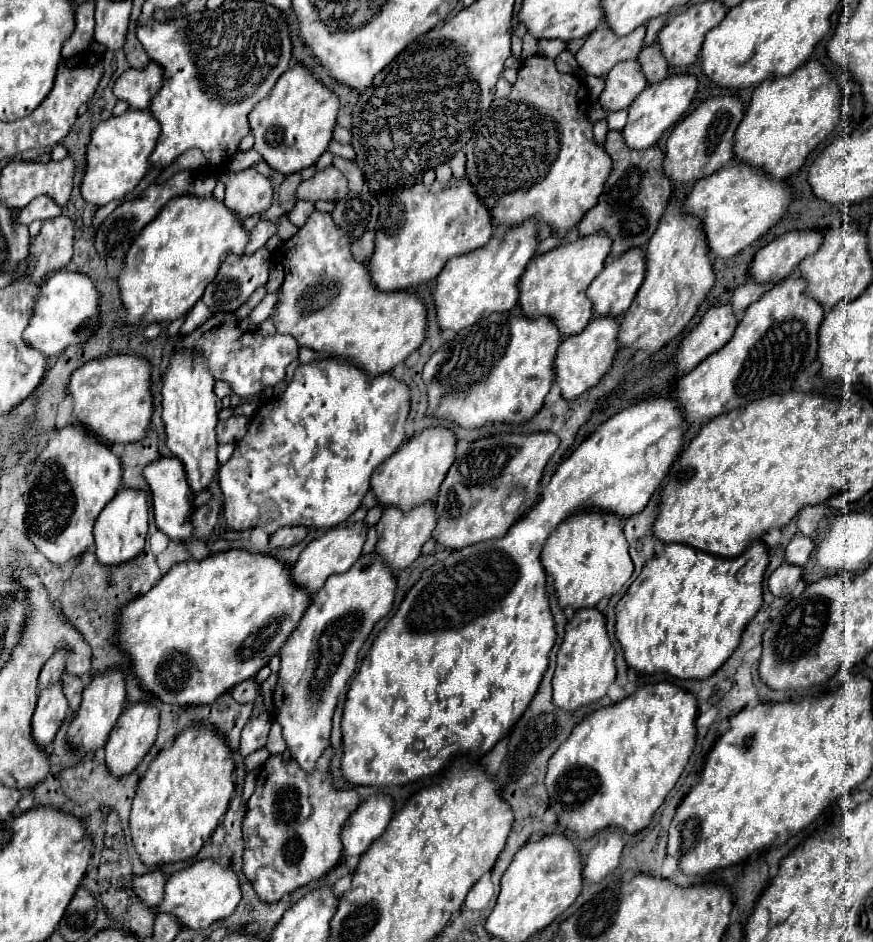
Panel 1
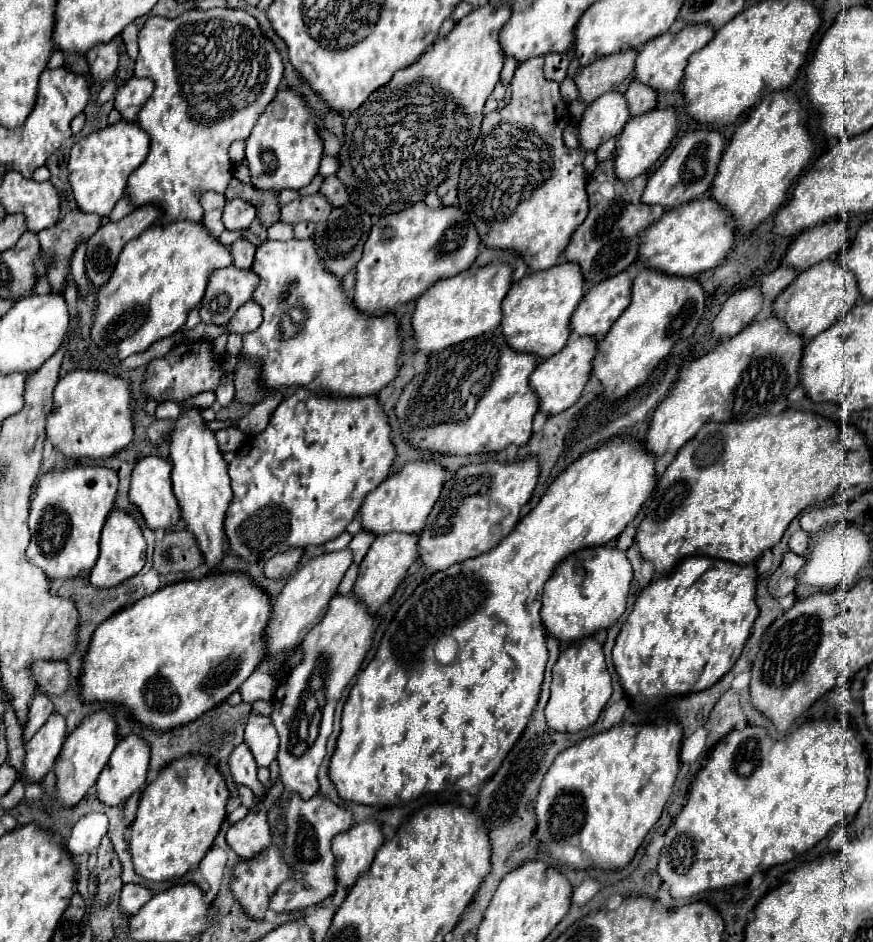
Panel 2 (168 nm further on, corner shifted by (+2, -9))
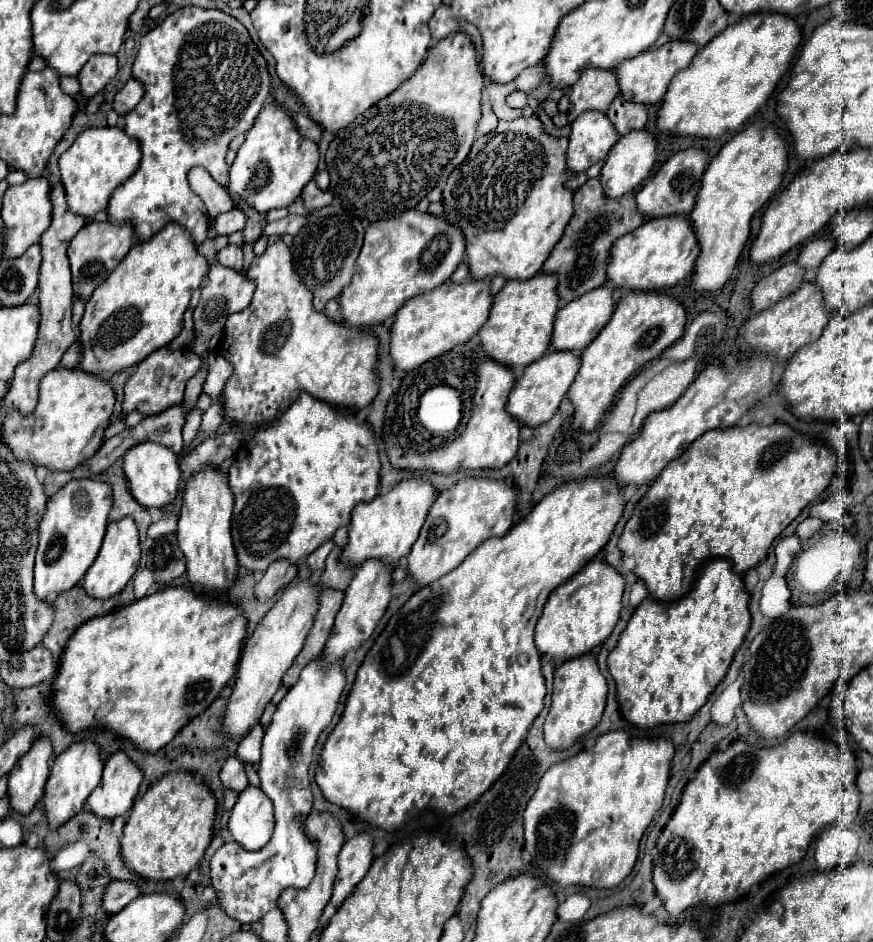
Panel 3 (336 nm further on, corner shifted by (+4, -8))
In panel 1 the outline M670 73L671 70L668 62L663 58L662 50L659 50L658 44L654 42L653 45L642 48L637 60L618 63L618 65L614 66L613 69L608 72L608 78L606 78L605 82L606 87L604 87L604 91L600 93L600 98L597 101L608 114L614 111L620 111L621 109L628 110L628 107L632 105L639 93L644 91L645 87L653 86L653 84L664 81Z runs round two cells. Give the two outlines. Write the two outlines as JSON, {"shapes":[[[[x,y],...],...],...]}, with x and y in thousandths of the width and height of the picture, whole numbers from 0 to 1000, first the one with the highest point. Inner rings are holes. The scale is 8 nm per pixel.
{"shapes":[[[[749,45],[733,54],[730,66],[732,74],[735,74],[737,83],[743,91],[756,88],[769,77],[765,66],[759,62],[758,53],[755,53],[754,47]]],[[[730,64],[708,67],[696,76],[695,82],[694,92],[684,107],[696,121],[711,116],[719,117],[732,99],[743,91],[735,74],[732,74]]]]}

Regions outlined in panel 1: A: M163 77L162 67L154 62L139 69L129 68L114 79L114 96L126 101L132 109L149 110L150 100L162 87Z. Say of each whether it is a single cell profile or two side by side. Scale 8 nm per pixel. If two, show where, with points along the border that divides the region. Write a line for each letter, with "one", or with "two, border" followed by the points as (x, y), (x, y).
A: one

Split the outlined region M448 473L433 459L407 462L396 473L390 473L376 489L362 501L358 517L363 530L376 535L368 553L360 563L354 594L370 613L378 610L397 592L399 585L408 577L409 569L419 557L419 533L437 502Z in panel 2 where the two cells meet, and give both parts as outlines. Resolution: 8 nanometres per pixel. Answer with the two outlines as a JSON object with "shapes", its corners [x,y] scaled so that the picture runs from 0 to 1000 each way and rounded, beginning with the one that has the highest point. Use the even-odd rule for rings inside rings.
{"shapes":[[[[496,487],[466,490],[454,502],[447,502],[415,532],[410,549],[415,553],[416,563],[428,568],[449,565],[482,566],[513,505],[506,494]]],[[[449,565],[432,567],[422,587],[412,598],[410,613],[405,622],[405,631],[422,645],[424,651],[433,652],[433,648],[455,628],[457,621],[467,613],[468,604],[480,591],[480,567]]]]}

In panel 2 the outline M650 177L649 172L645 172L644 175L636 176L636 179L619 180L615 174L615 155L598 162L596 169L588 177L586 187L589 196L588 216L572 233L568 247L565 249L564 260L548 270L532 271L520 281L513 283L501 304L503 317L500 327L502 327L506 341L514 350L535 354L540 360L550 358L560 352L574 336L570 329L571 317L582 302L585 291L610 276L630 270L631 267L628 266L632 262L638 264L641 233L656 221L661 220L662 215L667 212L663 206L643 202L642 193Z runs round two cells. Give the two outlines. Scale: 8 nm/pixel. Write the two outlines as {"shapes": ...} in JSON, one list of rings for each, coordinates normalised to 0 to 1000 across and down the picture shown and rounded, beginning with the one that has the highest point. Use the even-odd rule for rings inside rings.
{"shapes":[[[[704,165],[685,172],[674,188],[671,203],[675,208],[675,226],[669,236],[659,242],[647,264],[646,276],[662,279],[671,304],[680,305],[690,297],[709,289],[722,287],[722,280],[731,280],[734,247],[758,232],[764,222],[755,218],[738,217],[735,205],[745,189],[743,183],[729,190],[709,191],[704,185]]],[[[647,276],[641,277],[628,287],[609,288],[607,291],[603,291],[596,298],[588,300],[574,323],[576,337],[573,347],[575,347],[575,354],[580,358],[582,365],[593,374],[613,376],[619,382],[630,380],[638,374],[641,374],[641,372],[648,368],[652,360],[658,357],[653,349],[654,337],[658,333],[658,329],[667,321],[672,307],[664,280]]]]}

